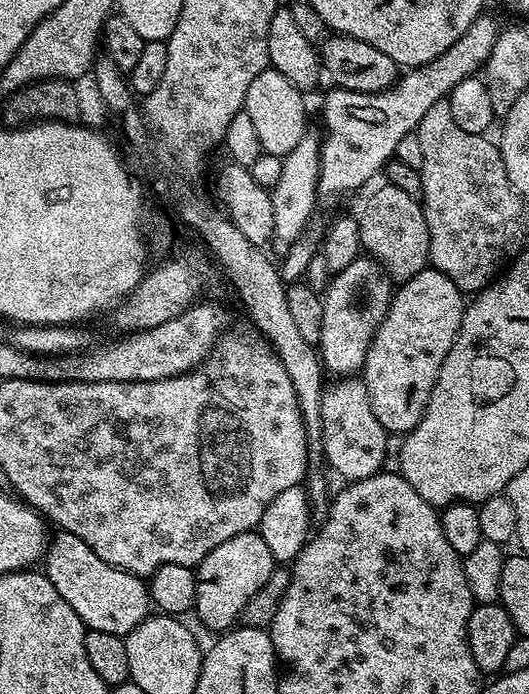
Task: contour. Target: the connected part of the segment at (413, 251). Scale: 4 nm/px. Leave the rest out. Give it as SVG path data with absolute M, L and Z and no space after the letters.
M387 182L381 184L381 188L373 190L364 209L358 212L360 247L380 264L389 280L403 282L429 267L430 233L421 201L410 198L410 194L398 190L398 186Z

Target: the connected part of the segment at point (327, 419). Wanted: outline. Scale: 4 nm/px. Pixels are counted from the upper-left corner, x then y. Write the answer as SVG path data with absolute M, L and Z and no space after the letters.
M356 376L336 378L325 387L322 394L322 430L327 467L332 467L341 476L341 481L370 478L385 467L384 460L389 459L387 440L390 434L382 422L374 418L370 394L363 379Z

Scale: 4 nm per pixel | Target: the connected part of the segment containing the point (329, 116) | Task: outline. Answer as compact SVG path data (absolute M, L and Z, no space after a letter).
M480 15L470 26L470 30L466 30L466 34L462 34L462 38L458 38L458 42L450 46L450 50L446 50L446 54L438 54L434 62L407 69L396 83L384 92L355 92L335 86L329 87L329 92L324 96L324 109L320 112L321 118L324 119L324 132L322 131L320 141L320 176L317 178L321 197L340 196L343 192L352 192L355 188L362 187L375 172L379 173L384 165L395 157L398 142L402 142L406 134L415 132L422 118L426 118L426 110L430 110L434 102L447 98L454 86L458 86L458 82L477 75L483 69L501 30L501 25L496 24L495 18L488 15Z

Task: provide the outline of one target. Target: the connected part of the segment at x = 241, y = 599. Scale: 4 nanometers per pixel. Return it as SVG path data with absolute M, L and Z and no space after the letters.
M259 531L243 532L222 546L214 546L202 562L195 565L196 573L196 606L197 616L212 634L223 634L239 621L242 610L262 586L266 586L266 578L270 578L272 569L278 561L270 554L266 542L262 542Z

